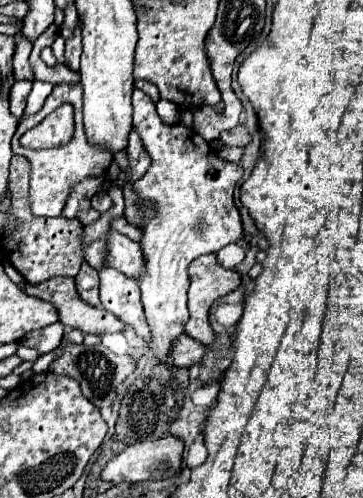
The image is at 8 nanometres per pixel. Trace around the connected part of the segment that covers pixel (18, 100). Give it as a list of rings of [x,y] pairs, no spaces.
[[[30,80],[14,82],[14,88],[10,90],[10,112],[14,112],[16,118],[20,118],[24,114],[26,98],[28,98],[30,90],[32,90],[32,82]]]

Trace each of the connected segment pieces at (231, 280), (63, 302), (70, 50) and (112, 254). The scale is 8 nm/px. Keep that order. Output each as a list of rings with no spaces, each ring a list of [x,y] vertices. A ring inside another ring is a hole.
[[[204,254],[200,256],[198,260],[194,260],[188,268],[188,274],[190,274],[190,288],[188,288],[188,308],[190,308],[190,320],[186,324],[186,334],[204,342],[204,344],[212,344],[216,340],[214,336],[214,330],[210,326],[210,320],[208,320],[208,312],[212,308],[212,304],[234,292],[240,284],[242,284],[242,274],[236,272],[236,270],[230,270],[230,268],[224,268],[218,264],[218,258],[216,254]]]
[[[58,276],[50,278],[38,286],[26,284],[24,288],[26,294],[34,294],[42,300],[50,300],[58,312],[60,312],[60,322],[66,328],[76,328],[84,334],[112,334],[112,332],[124,332],[126,324],[118,320],[114,314],[110,314],[104,308],[90,306],[84,302],[76,290],[74,278],[70,276]]]
[[[78,26],[76,32],[74,32],[74,36],[66,42],[66,52],[64,52],[66,66],[68,66],[72,72],[78,72],[78,68],[80,68],[80,50],[82,50],[80,40],[82,40],[82,36],[80,36],[80,26]]]
[[[110,232],[108,236],[108,266],[116,268],[118,272],[140,280],[142,266],[144,266],[144,254],[138,242],[122,236],[120,232]]]

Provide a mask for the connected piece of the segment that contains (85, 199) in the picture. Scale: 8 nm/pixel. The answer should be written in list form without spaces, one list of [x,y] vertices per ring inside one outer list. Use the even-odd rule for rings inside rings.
[[[88,178],[88,180],[80,182],[80,184],[72,190],[72,196],[70,196],[70,200],[66,202],[62,216],[66,216],[66,218],[76,218],[80,212],[90,210],[90,208],[92,208],[92,206],[90,206],[90,198],[92,198],[96,192],[104,190],[104,188],[106,188],[104,182],[98,180],[98,178]]]

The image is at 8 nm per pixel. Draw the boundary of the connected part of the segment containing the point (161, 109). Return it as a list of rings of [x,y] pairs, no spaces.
[[[160,100],[156,104],[156,112],[158,112],[158,116],[160,116],[160,120],[164,124],[170,124],[172,126],[172,124],[178,124],[180,122],[180,108],[172,100]]]

